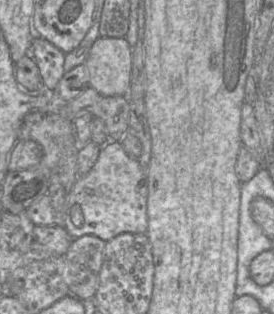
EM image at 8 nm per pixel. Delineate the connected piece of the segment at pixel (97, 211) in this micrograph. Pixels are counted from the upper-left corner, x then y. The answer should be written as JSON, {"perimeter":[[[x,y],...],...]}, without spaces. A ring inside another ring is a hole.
{"perimeter":[[[108,141],[102,146],[92,169],[77,178],[67,196],[63,226],[73,238],[91,234],[105,242],[125,232],[147,234],[147,201],[147,171],[141,167],[137,158],[127,154],[121,141]],[[75,204],[79,204],[83,210],[82,226],[75,226],[72,222],[71,208]]]}

